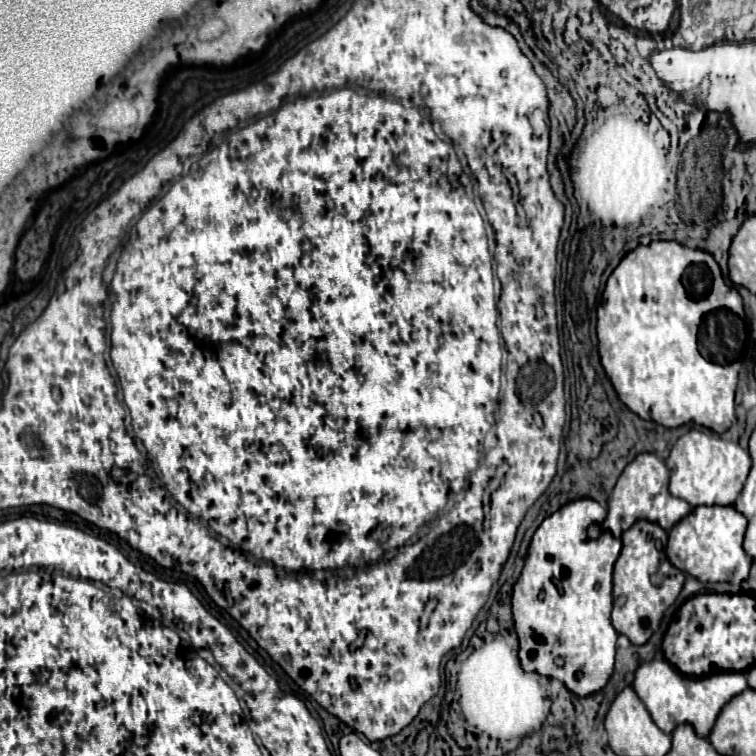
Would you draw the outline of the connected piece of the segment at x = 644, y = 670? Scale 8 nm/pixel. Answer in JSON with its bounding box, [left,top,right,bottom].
[632,660,748,738]

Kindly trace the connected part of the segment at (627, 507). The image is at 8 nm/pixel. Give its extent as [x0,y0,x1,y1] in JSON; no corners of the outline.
[608,454,692,532]

